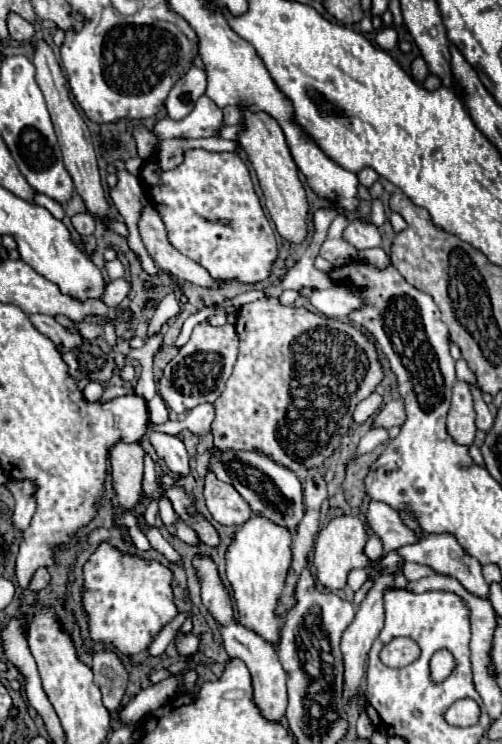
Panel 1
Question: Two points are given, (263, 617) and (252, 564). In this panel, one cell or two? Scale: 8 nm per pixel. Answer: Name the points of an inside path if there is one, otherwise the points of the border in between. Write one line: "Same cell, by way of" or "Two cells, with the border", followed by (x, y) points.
Same cell, by way of (259, 590)

